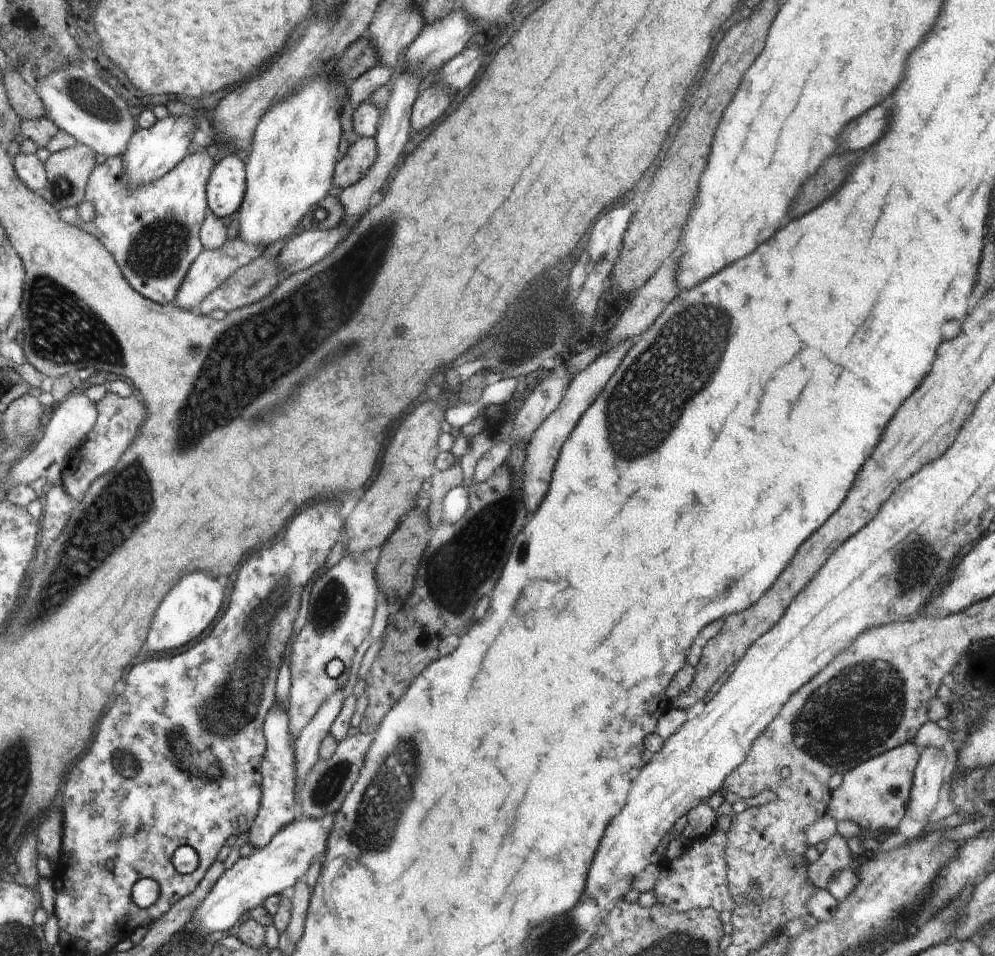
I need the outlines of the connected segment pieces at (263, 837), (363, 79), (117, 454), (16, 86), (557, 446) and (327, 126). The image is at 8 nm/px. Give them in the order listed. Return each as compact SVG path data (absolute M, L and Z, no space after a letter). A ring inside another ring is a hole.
M276 703L267 712L266 723L266 755L262 762L263 767L263 804L260 812L256 815L255 823L252 824L250 841L255 849L266 847L268 843L293 820L301 816L300 804L296 804L296 777L295 777L295 749L296 739L291 737L290 721L288 720L287 710Z
M379 64L368 72L361 74L355 81L349 84L349 102L355 109L365 100L369 100L372 93L380 86L384 86L390 79L394 70Z
M108 389L104 398L95 405L97 419L93 429L63 463L61 486L75 503L79 503L81 498L84 498L84 493L94 480L116 466L146 418L145 406L136 393L122 398Z
M12 66L4 71L7 91L11 104L20 117L24 120L46 117L44 105L40 100L35 86L27 83L19 70Z
M626 338L617 347L609 351L604 350L582 372L574 376L574 378L571 378L558 408L534 431L528 444L526 444L526 460L523 464L521 487L523 488L523 501L528 512L528 517L532 516L538 510L540 503L546 496L549 484L551 483L553 468L559 457L562 445L574 430L584 411L594 404L596 397L604 390L610 377L615 373L615 370L618 368L620 362L622 362L624 356L626 356L626 353L634 346L637 338Z
M327 69L324 76L314 82L303 85L298 91L273 104L260 119L255 131L255 142L248 156L248 200L239 212L238 238L245 243L268 247L276 241L284 241L295 234L302 218L310 206L326 198L332 188L334 164L338 160L338 142L342 140L343 128L340 128L340 108L346 102L346 96L340 89L330 89L332 82Z

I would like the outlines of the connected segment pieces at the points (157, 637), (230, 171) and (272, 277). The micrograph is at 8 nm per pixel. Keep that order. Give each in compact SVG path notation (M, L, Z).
M188 574L176 588L172 588L172 596L164 600L164 608L160 608L160 616L156 616L156 624L152 624L152 636L148 636L148 652L170 652L180 650L186 644L198 640L206 628L214 622L218 610L222 606L222 588L216 580L206 574Z
M236 153L216 160L216 172L212 173L212 184L208 185L210 213L220 217L236 212L244 198L244 164Z
M260 256L240 267L222 287L208 295L191 311L209 316L212 310L217 308L226 312L236 311L264 298L274 290L276 283L281 279L281 275L278 274L280 268L275 260Z

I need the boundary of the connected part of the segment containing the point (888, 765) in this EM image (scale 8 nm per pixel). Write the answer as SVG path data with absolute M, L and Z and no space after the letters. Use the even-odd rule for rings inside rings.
M914 742L904 743L845 772L842 784L831 791L827 813L837 823L850 821L872 832L895 832L910 801L913 776L920 755Z

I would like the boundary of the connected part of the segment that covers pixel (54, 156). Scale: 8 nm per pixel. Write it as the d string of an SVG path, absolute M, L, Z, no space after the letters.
M78 144L50 154L45 161L47 183L41 195L56 210L77 207L85 200L94 166L96 158L88 145Z

